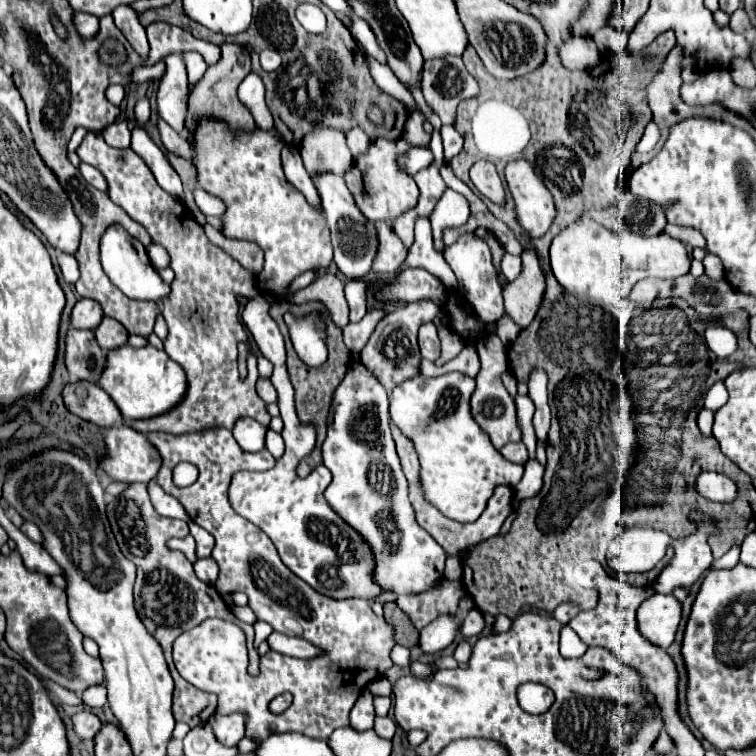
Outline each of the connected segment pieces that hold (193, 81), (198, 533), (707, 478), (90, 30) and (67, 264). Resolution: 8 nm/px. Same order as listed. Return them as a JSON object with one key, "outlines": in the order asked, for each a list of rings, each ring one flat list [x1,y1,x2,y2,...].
{"outlines":[[[186,52,182,54,184,56,184,62,186,62,186,70,188,70,188,86,190,90,198,84,198,80,206,74,208,70,208,64,204,62,204,58,196,52]],[[188,520,188,526,190,526,190,534,192,534,194,540,196,540,196,556,198,556,198,558,208,558,208,556,212,554,214,538,212,538,204,528,200,528,198,524,194,524,192,520]],[[702,472,696,488,704,498,714,502,730,502,736,496,736,484,718,472]],[[74,12,72,16,72,22,76,26,76,32,82,40,90,40,98,34,98,16,94,14,88,14,88,12]],[[58,252,56,260,58,260,58,266,60,266,60,272,62,272,64,280,70,282,70,284,74,284,78,280,78,264,76,264,76,258,70,256,70,254]]]}

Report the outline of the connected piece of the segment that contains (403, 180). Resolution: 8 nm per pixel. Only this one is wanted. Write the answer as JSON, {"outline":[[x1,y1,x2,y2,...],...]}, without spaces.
{"outline":[[374,138,370,140,370,146,364,154,360,154,358,158,352,160,350,168,346,170,346,186,350,190,350,194,356,200,356,206,360,208,360,212,370,220,370,222,394,222,396,218,400,218,404,212,412,210,418,204,420,198,420,190,414,182,414,178,406,176,404,172,400,172,400,168,396,168,396,156,406,152,410,148,410,144,404,144,404,140,396,140,396,142,388,142,384,138]]}

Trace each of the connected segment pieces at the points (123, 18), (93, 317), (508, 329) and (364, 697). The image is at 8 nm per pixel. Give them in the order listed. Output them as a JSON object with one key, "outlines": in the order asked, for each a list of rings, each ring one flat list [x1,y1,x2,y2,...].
{"outlines":[[[118,6,114,12,112,12,112,18,114,18,114,24,116,28,126,36,126,40,130,42,130,46,140,54,140,58,148,58,148,40,146,40,146,32,144,32,144,26,138,22,138,14,132,12,128,6]],[[78,300,76,306,72,308,72,316,70,316,70,326,72,328,82,328,82,330,94,330,100,320,102,320,102,312,100,306,94,304,94,300]],[[504,314,500,320,498,320,498,338,504,342,504,344,514,344,516,338,520,334,520,328,512,322,512,318,508,314]],[[368,688,360,694,360,700,356,700,354,708,350,710,350,726,356,732,364,732,364,730,372,730,374,728,374,706,372,706,372,694,368,692]]]}

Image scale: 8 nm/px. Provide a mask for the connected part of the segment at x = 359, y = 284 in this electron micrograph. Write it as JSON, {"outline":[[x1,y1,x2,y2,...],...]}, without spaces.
{"outline":[[350,280,344,292,350,304,350,322,360,322,366,316,366,282]]}

